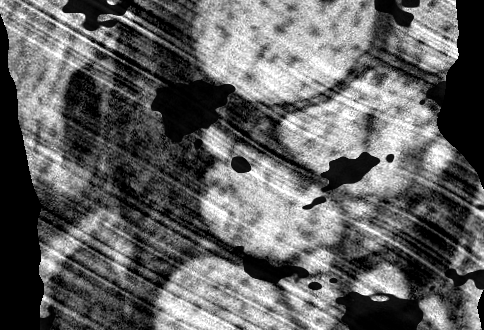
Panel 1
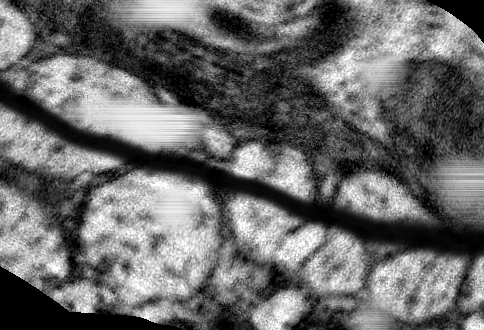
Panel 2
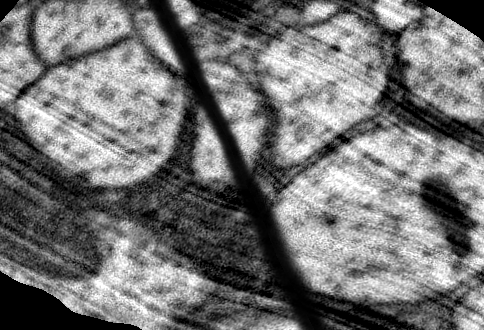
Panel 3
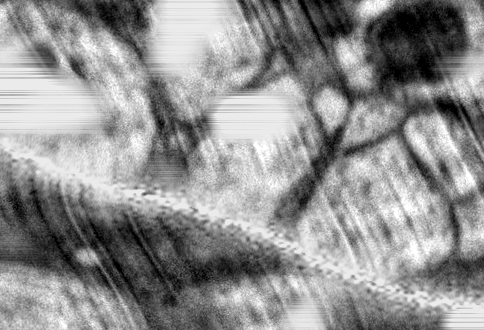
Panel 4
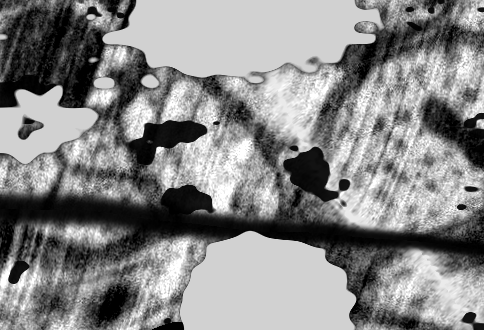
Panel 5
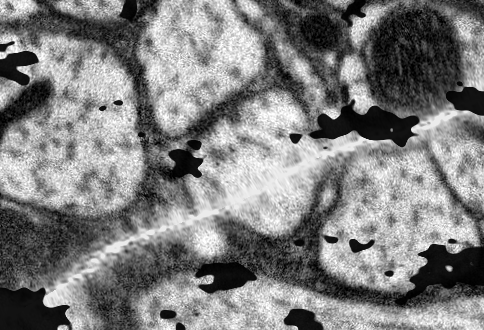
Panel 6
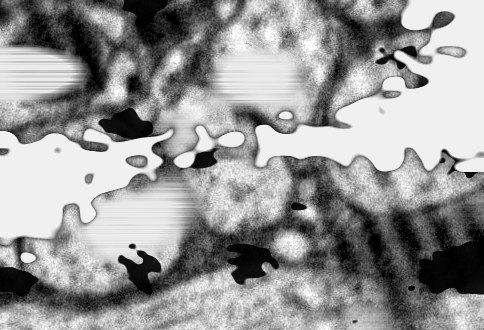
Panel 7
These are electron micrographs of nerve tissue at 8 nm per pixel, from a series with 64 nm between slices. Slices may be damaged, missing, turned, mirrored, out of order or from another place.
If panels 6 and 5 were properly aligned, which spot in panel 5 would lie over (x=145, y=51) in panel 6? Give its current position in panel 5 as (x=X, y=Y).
(x=336, y=78)

